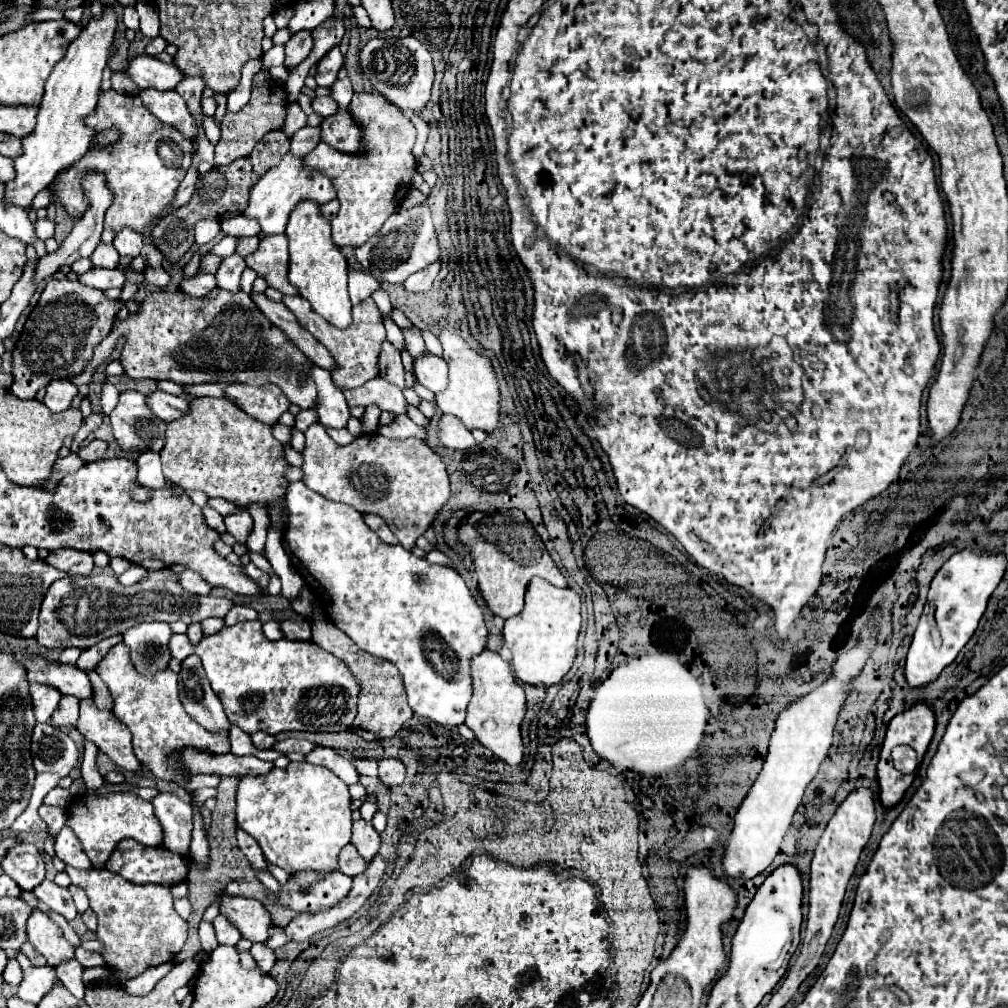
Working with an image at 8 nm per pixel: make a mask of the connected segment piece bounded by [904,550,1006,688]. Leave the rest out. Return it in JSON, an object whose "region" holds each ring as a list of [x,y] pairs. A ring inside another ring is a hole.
{"region":[[[962,550],[954,554],[938,570],[928,592],[924,614],[918,622],[914,640],[908,650],[908,660],[904,670],[908,688],[926,688],[942,674],[946,666],[954,662],[954,658],[960,654],[960,650],[968,644],[968,640],[976,632],[978,622],[986,610],[988,598],[1004,576],[1004,568],[1006,568],[1004,554],[986,556],[976,550]]]}

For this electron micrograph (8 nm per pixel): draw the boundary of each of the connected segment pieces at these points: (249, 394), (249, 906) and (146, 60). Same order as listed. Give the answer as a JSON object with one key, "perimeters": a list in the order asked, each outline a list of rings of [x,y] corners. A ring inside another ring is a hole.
{"perimeters":[[[[228,384],[226,386],[226,394],[230,398],[236,398],[242,402],[244,412],[248,412],[254,418],[260,418],[264,424],[273,426],[282,412],[286,412],[290,408],[290,401],[284,392],[280,392],[280,388],[272,386],[270,388],[256,388],[256,386],[248,386],[248,384]]],[[[222,894],[220,898],[222,898],[220,912],[232,920],[232,924],[240,930],[244,938],[262,944],[270,938],[270,928],[274,926],[274,920],[260,900],[242,896],[228,898],[226,894]]],[[[138,56],[128,70],[132,80],[144,90],[144,88],[156,88],[156,90],[174,90],[178,82],[184,78],[184,72],[176,68],[174,62],[166,64],[160,62],[154,56]]]]}

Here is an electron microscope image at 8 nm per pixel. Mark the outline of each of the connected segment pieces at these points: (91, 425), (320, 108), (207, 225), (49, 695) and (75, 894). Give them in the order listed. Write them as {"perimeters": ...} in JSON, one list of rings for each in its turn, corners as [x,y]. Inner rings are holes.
{"perimeters":[[[[92,414],[92,416],[88,416],[88,418],[84,418],[84,424],[82,424],[82,428],[74,434],[74,442],[70,447],[70,451],[73,453],[77,453],[80,449],[80,444],[100,426],[100,422],[102,422],[102,416],[100,414]]],[[[330,96],[314,98],[312,106],[314,106],[314,110],[316,110],[318,114],[322,114],[322,116],[334,116],[334,114],[340,110],[340,106],[336,104],[336,100],[334,100],[334,98],[330,98]]],[[[200,220],[196,224],[196,244],[202,246],[202,244],[208,244],[210,240],[214,240],[220,232],[220,226],[218,222],[214,220]]],[[[30,684],[30,694],[32,694],[32,702],[34,702],[34,714],[38,722],[48,722],[52,712],[58,706],[60,700],[60,692],[56,692],[54,688],[48,688],[48,684]]],[[[70,886],[68,890],[70,890],[72,898],[74,898],[74,904],[76,904],[78,912],[84,914],[88,910],[88,896],[86,896],[86,892],[82,888],[78,888],[78,886]]]]}

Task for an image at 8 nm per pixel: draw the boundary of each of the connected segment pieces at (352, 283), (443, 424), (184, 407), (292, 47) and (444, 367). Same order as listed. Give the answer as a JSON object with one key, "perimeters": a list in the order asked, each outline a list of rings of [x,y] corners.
{"perimeters":[[[[350,270],[350,274],[348,274],[348,292],[350,292],[352,304],[358,304],[358,302],[366,300],[368,296],[372,296],[380,288],[382,288],[380,280],[376,280],[374,276],[368,276],[368,272]]],[[[446,414],[440,418],[438,436],[440,436],[442,444],[452,450],[454,450],[454,446],[476,446],[472,432],[464,424],[460,424],[460,420],[456,420],[456,416]]],[[[156,390],[154,394],[148,396],[148,404],[152,408],[152,412],[162,418],[162,420],[178,420],[180,416],[184,416],[184,412],[188,412],[188,400],[172,396],[168,392]]],[[[300,30],[296,32],[288,44],[284,46],[286,48],[286,66],[298,66],[300,62],[304,62],[310,54],[314,46],[314,40],[312,40],[312,32],[310,30]]],[[[424,354],[420,360],[414,360],[416,378],[422,386],[440,394],[444,386],[448,386],[448,364],[434,354]]]]}

